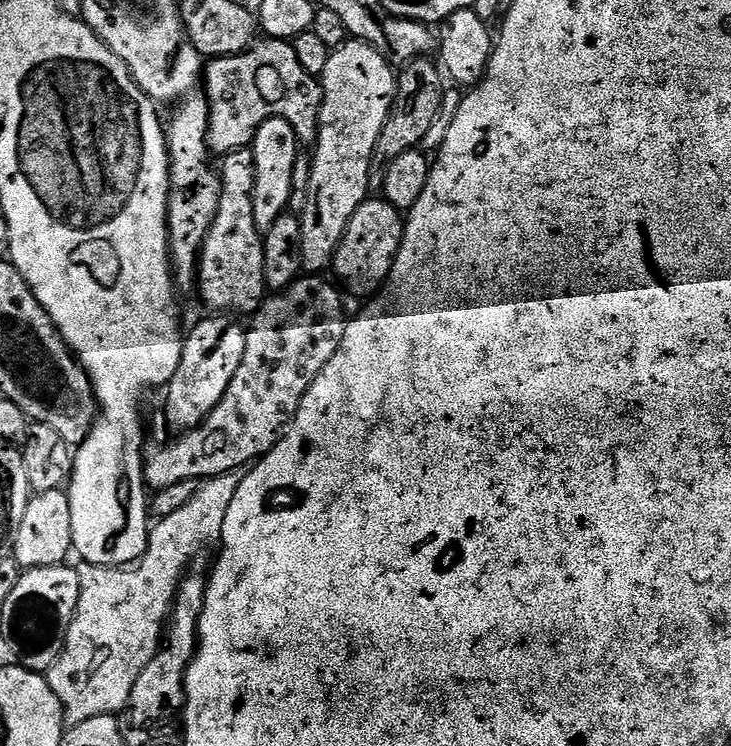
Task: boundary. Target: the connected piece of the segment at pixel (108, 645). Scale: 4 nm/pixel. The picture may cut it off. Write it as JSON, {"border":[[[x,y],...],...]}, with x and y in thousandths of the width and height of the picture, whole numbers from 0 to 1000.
{"border":[[[320,631],[280,642],[269,653],[265,668],[260,668],[260,673],[254,673],[249,684],[238,684],[238,689],[215,696],[207,704],[200,737],[185,756],[161,761],[115,756],[108,763],[109,795],[104,822],[88,851],[82,879],[63,902],[66,918],[88,948],[89,972],[111,971],[135,960],[159,960],[174,949],[178,925],[183,925],[189,903],[200,898],[211,877],[222,867],[230,823],[241,804],[241,790],[259,765],[257,755],[272,740],[282,739],[289,729],[294,731],[300,725],[304,705],[309,700],[309,684],[315,684],[315,673],[326,657],[328,641],[330,634]]]}

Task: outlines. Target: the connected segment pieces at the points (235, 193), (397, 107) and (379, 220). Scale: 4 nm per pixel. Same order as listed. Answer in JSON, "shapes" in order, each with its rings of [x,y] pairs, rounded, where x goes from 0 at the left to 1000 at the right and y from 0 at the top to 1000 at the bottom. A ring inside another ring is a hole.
{"shapes":[[[[343,202],[313,204],[305,210],[306,221],[300,221],[301,264],[293,287],[293,298],[282,314],[279,327],[274,331],[267,385],[274,386],[274,402],[286,408],[295,421],[328,421],[323,418],[349,420],[364,397],[361,363],[358,362],[358,330],[361,318],[354,303],[347,298],[347,212]]],[[[591,78],[562,80],[561,84],[546,92],[542,133],[536,137],[536,146],[531,149],[531,162],[523,169],[523,180],[512,196],[509,221],[503,229],[505,259],[524,259],[531,220],[539,217],[539,212],[544,212],[544,206],[555,206],[579,194],[583,174],[588,174],[602,146],[602,138],[607,134],[610,113],[606,111],[609,113],[609,109],[605,106],[603,92],[599,90],[598,82]]],[[[505,265],[490,276],[490,282],[479,292],[471,316],[465,320],[465,328],[460,331],[457,345],[461,373],[484,395],[508,398],[518,393],[553,322],[554,299],[549,280],[540,279],[524,265]]]]}

